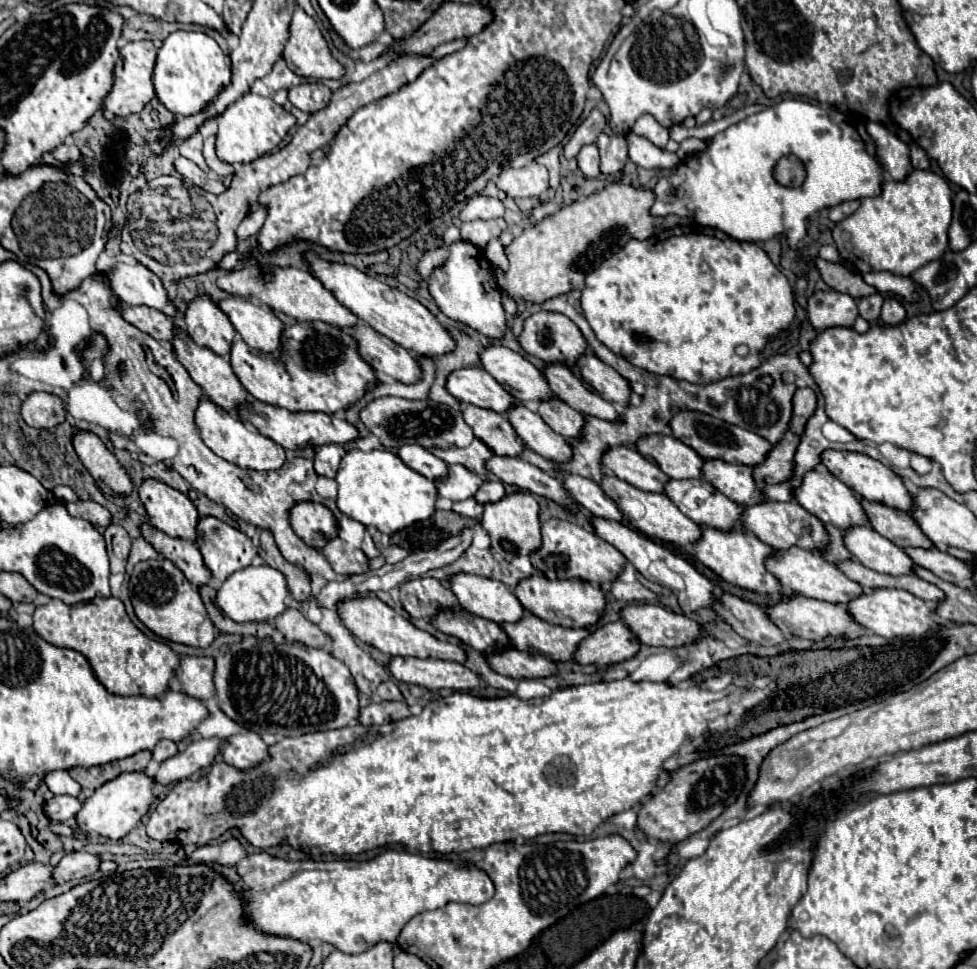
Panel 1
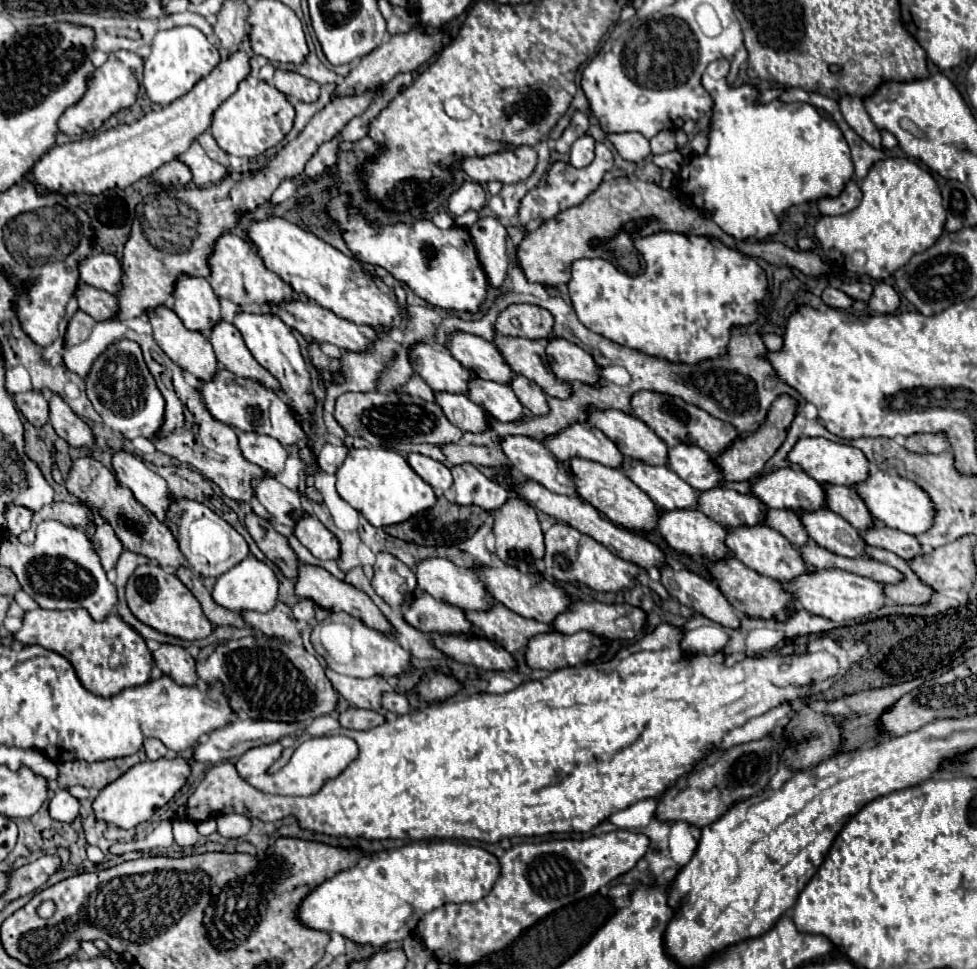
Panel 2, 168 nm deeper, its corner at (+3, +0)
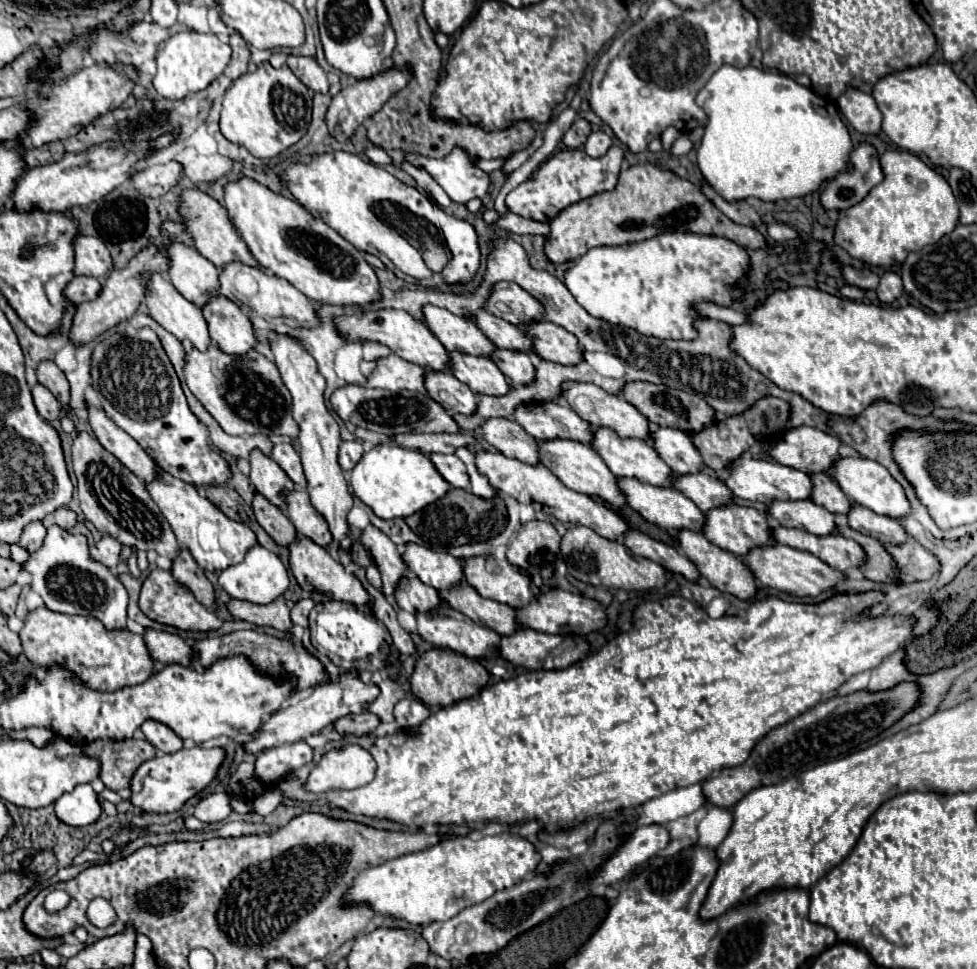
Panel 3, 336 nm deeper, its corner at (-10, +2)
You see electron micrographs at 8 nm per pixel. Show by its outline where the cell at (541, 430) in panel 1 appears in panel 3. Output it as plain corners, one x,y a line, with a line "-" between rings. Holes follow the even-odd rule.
450,353
452,359
452,375
466,383
474,393
486,393
492,397
502,397
508,393
512,385
502,377
502,371
494,365
492,359
472,357
464,353

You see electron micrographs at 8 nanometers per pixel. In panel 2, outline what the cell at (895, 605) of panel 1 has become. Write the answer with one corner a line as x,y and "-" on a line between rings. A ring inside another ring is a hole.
811,569
781,585
783,591
787,591
799,607
807,609
809,613
827,617
831,621
853,621
857,617
877,613
885,605
883,587
877,581
841,569

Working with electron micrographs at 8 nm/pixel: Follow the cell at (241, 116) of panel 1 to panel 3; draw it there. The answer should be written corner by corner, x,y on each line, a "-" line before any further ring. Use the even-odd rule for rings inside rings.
270,63
260,65
254,73
246,73
238,77
232,87
224,95
222,111
220,111
220,131
222,135
236,143
246,147
254,157
276,157
296,141
300,141
310,125
312,117
312,93
310,89
284,65
282,69
274,69

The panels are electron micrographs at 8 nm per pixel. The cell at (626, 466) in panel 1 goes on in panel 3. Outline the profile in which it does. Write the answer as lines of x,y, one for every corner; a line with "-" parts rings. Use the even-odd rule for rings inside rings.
532,403
528,407
518,407
514,421
540,441
570,439
578,443
592,443
594,439
592,425
578,417
574,409
558,403

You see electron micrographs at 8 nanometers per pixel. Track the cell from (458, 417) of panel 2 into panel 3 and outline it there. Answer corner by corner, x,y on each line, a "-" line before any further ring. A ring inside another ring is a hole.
426,371
426,389
430,397
438,401
450,415
470,415
474,409
478,409
476,393
468,385
460,383
452,373

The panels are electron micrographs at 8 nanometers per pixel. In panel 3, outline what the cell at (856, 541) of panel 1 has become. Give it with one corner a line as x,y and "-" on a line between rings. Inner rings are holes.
812,499
804,501
774,501
768,505
768,515
774,517
782,527
798,527
814,535
830,535
836,533
836,515
830,513
828,509
822,509
820,505
814,505

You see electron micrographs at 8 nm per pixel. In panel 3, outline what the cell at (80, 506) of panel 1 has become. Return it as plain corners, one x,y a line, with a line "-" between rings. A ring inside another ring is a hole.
68,507
56,509
56,511
52,513
52,521
50,521
50,523
56,523
56,525
60,525
62,529
72,531
72,527
76,525
76,513
74,513
72,509
68,509

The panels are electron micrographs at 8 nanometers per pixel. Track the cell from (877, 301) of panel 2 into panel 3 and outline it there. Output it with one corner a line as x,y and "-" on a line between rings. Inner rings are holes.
884,273
882,279
880,279
880,285
876,289
878,293
878,299
882,303
892,303
896,301
900,295
902,295
902,279
896,275
896,273

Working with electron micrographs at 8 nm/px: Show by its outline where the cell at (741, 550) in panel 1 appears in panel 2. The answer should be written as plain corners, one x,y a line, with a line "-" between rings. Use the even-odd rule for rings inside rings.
657,509
657,531
663,535
663,539
677,551
683,551
687,555
697,555
701,559
721,559
729,557
729,551
725,551
725,527
711,521
707,515
703,515
699,509

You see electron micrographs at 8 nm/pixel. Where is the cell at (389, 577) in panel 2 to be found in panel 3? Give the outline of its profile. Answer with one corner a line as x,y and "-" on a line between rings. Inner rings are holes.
374,525
362,531
362,543
374,557
374,563
382,575
382,593
394,595
398,581
408,575
406,561
402,561
402,555
398,553
396,545

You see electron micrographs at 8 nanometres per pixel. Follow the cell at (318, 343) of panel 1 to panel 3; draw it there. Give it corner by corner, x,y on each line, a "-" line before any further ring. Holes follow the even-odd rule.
212,297
202,307
212,341
232,357
256,349
256,335
246,313
226,297

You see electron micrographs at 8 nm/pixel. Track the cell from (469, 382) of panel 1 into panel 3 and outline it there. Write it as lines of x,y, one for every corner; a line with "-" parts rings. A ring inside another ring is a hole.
396,309
366,311
362,315
340,317
336,321
336,325
338,325
338,331
348,335
350,341
378,341
378,343
388,345
392,349
392,353
396,353
402,359
416,363
424,369
434,369
434,371
442,371
442,373
450,371
450,353
446,351
446,347
438,341
438,337
434,337
434,333
430,333
430,329
426,329
424,323
412,319
404,311
396,311

